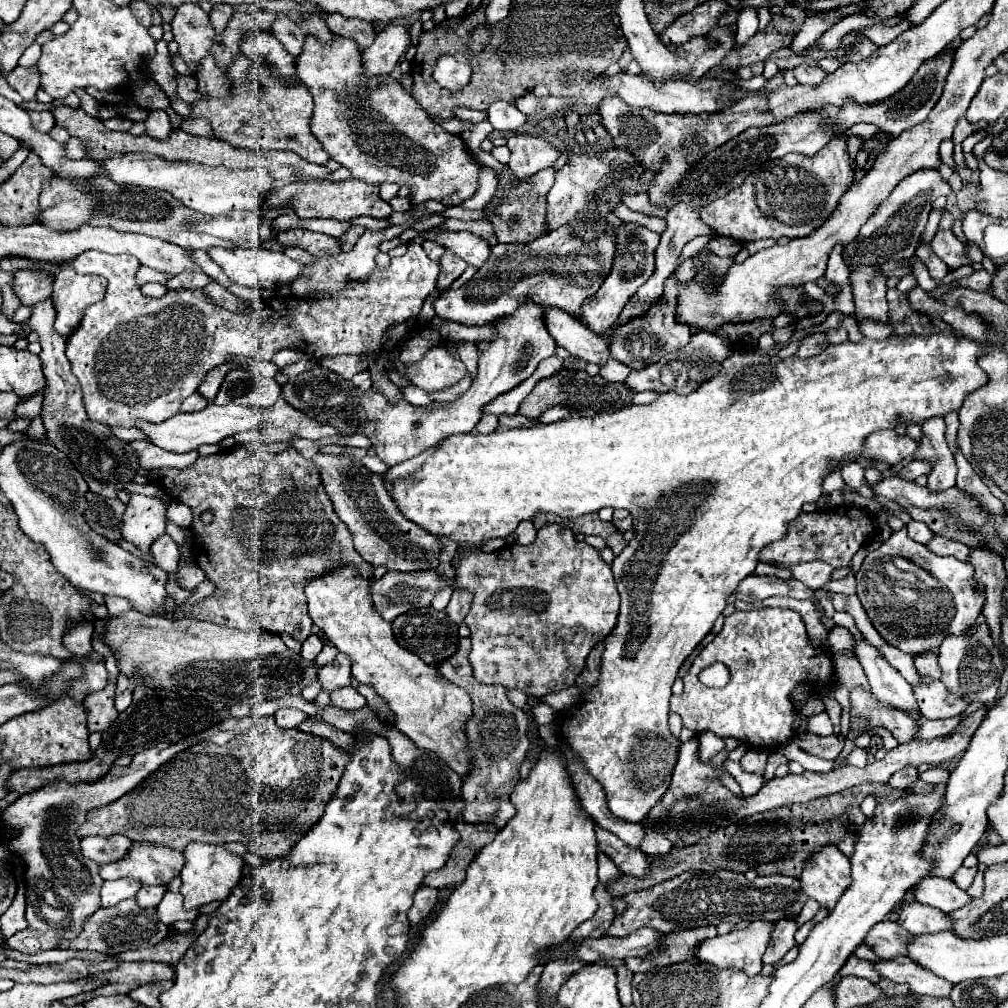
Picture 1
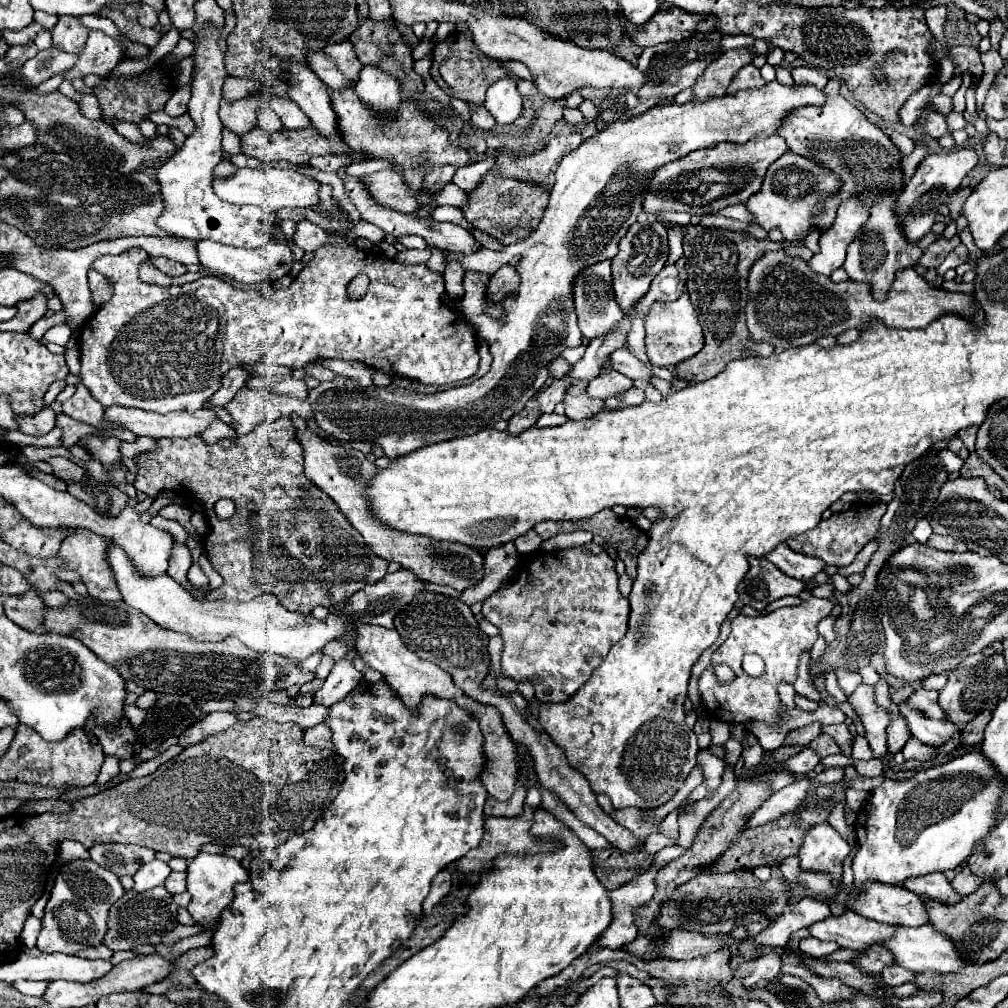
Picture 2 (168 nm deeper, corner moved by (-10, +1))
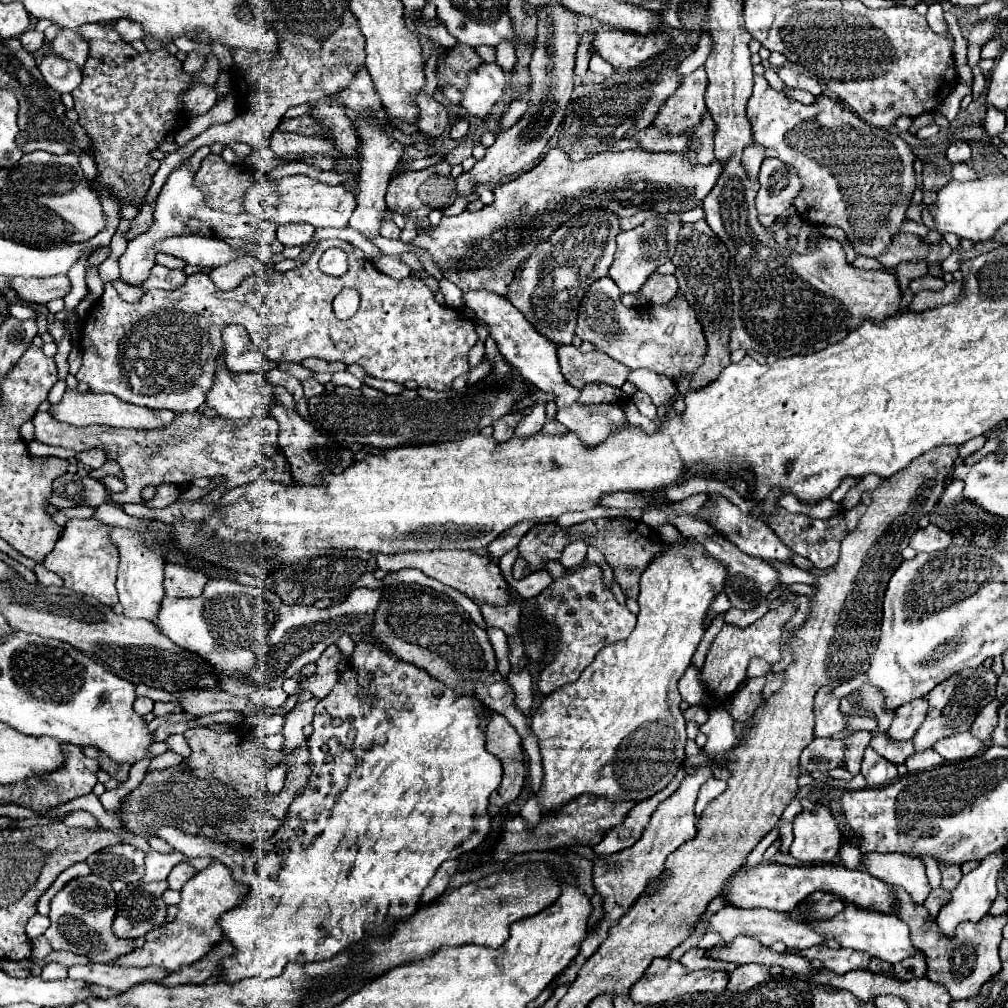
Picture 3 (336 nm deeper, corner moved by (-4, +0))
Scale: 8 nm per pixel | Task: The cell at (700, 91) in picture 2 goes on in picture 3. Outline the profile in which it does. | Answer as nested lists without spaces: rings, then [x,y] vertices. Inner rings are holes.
[[[704,65],[698,67],[694,73],[684,77],[678,91],[664,103],[660,113],[654,119],[654,125],[666,129],[668,133],[680,133],[700,123],[706,115],[706,69]]]

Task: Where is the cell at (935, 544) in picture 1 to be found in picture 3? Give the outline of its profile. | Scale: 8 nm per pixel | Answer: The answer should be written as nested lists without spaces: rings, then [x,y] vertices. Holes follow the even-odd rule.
[[[928,525],[926,529],[918,529],[910,539],[910,547],[914,547],[916,551],[924,551],[924,553],[942,551],[942,549],[948,549],[950,545],[952,545],[950,533],[938,529],[936,525]]]

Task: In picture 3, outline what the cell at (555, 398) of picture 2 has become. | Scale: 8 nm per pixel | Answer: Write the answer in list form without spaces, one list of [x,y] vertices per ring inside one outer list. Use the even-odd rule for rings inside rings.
[[[546,399],[534,401],[532,413],[522,417],[522,421],[518,423],[518,427],[514,431],[514,437],[528,437],[528,435],[534,435],[542,429],[542,425],[546,421],[546,403],[548,403]]]

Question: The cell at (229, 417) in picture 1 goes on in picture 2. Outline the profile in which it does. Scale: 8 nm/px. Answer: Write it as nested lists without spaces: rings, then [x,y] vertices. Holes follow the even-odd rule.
[[[110,406],[104,410],[104,420],[118,424],[136,436],[150,436],[150,438],[190,438],[202,434],[216,414],[208,408],[196,412],[168,412],[156,414],[136,408],[124,406]]]

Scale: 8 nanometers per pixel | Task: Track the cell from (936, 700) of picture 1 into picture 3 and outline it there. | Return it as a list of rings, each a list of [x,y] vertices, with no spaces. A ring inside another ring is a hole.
[[[926,697],[910,701],[910,705],[902,705],[902,709],[896,709],[888,735],[896,741],[912,739],[918,731],[918,725],[922,725],[922,717],[926,717]]]

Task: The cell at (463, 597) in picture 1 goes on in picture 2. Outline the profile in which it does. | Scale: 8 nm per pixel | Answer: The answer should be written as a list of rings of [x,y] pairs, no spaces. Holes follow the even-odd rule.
[[[510,540],[508,544],[502,544],[500,548],[492,548],[490,552],[484,554],[484,560],[486,560],[484,580],[480,580],[480,584],[464,590],[460,596],[460,600],[464,600],[468,606],[492,596],[500,588],[504,578],[510,574],[510,570],[518,564],[518,552],[516,552],[514,542]]]

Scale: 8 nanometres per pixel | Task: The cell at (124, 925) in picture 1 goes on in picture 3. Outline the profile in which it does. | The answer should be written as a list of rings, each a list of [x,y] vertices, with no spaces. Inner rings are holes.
[[[158,881],[158,883],[130,883],[124,891],[118,893],[116,897],[116,917],[114,917],[114,925],[112,931],[118,939],[136,939],[136,937],[144,937],[148,931],[160,927],[166,923],[166,909],[168,905],[162,901],[162,893],[168,889],[166,881]]]

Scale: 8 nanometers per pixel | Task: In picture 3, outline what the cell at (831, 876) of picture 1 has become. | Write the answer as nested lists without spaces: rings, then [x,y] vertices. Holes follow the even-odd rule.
[[[818,805],[816,811],[802,811],[794,817],[794,843],[790,855],[800,861],[832,863],[840,851],[842,833],[830,809]]]

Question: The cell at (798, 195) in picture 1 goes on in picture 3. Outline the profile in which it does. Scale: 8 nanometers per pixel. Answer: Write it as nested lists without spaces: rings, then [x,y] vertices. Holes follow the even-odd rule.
[[[764,159],[762,161],[762,169],[760,169],[760,189],[758,189],[758,197],[756,197],[756,209],[760,215],[776,215],[782,217],[786,209],[792,207],[794,197],[798,197],[800,193],[800,185],[802,181],[798,181],[798,173],[794,173],[794,169],[790,169],[786,163],[778,161],[778,159]]]

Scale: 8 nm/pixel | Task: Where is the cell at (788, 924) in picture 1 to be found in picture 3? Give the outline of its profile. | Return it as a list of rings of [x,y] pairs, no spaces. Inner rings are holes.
[[[740,965],[734,971],[730,971],[730,991],[746,991],[754,985],[760,985],[770,977],[770,967],[766,965]]]

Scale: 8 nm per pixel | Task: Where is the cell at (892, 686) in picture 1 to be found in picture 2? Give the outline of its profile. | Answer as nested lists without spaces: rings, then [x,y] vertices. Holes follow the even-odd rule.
[[[906,702],[900,704],[900,712],[906,718],[912,736],[918,738],[922,744],[942,748],[954,734],[962,734],[960,726],[948,724],[948,720],[928,720],[926,716],[920,716],[920,712],[912,712]]]

